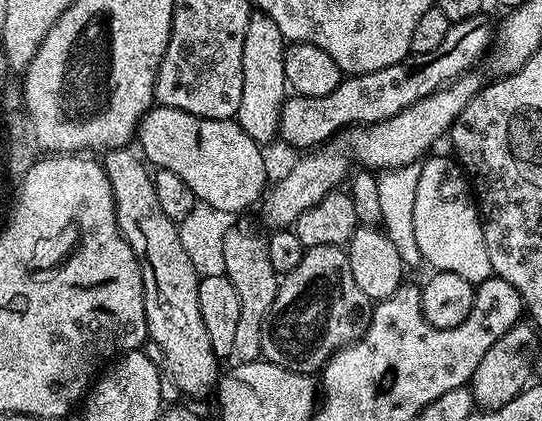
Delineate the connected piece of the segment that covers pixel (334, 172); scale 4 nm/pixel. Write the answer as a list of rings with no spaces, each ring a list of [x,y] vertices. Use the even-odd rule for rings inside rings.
[[[477,74],[463,75],[453,83],[439,89],[435,94],[415,102],[407,110],[391,118],[381,120],[377,124],[354,126],[348,130],[342,130],[333,137],[331,142],[302,155],[305,157],[274,188],[272,185],[268,189],[260,205],[266,229],[276,230],[296,225],[299,214],[303,214],[303,210],[311,210],[315,202],[319,202],[327,194],[338,191],[344,185],[341,183],[344,180],[346,183],[350,175],[349,159],[352,156],[361,160],[360,167],[365,170],[402,168],[420,161],[430,151],[428,148],[440,136],[444,137],[448,133],[461,111],[471,102],[473,95],[481,91],[482,87],[483,80],[480,80]]]

